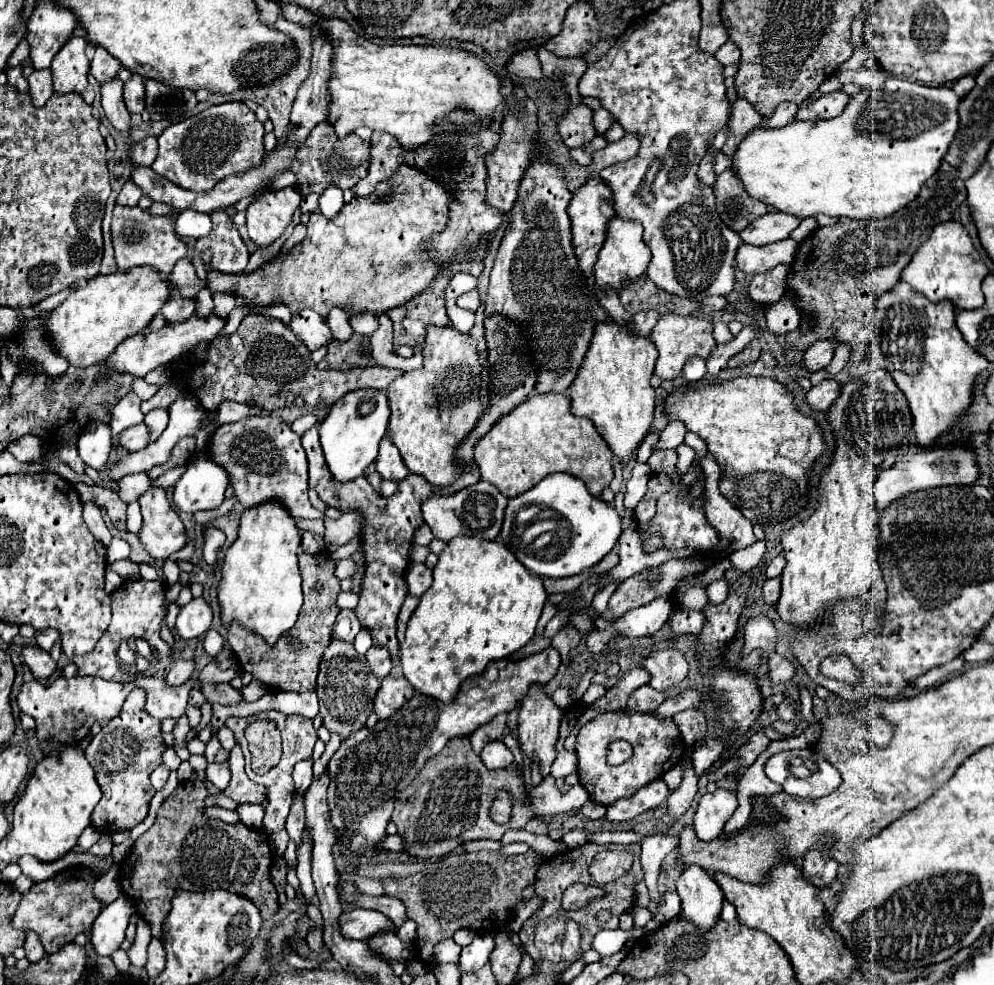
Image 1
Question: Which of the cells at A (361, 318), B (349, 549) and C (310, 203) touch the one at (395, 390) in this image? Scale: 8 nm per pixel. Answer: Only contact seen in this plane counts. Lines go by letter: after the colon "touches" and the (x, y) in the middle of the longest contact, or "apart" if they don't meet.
A: apart
B: apart
C: apart

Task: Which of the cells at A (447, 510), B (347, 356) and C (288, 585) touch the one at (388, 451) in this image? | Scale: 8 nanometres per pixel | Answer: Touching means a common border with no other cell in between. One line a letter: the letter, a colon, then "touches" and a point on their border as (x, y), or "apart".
A: apart
B: apart
C: apart

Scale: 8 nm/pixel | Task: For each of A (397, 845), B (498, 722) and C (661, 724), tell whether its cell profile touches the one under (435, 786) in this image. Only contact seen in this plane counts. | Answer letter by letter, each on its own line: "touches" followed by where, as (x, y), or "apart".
A: touches (403, 839)
B: touches (472, 747)
C: touches (585, 789)

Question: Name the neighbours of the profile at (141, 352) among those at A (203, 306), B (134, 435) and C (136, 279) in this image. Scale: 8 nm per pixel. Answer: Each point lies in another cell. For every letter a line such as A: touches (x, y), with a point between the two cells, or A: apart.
A: touches (203, 317)
B: apart
C: touches (122, 341)

